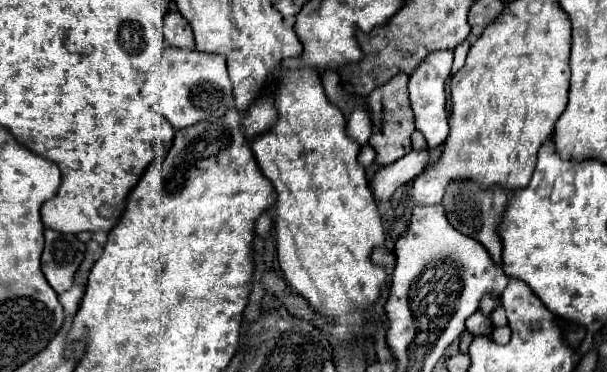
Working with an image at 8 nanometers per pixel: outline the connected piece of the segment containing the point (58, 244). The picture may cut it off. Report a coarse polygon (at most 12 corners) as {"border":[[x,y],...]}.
{"border":[[45,230],[41,266],[51,288],[71,288],[85,244]]}

